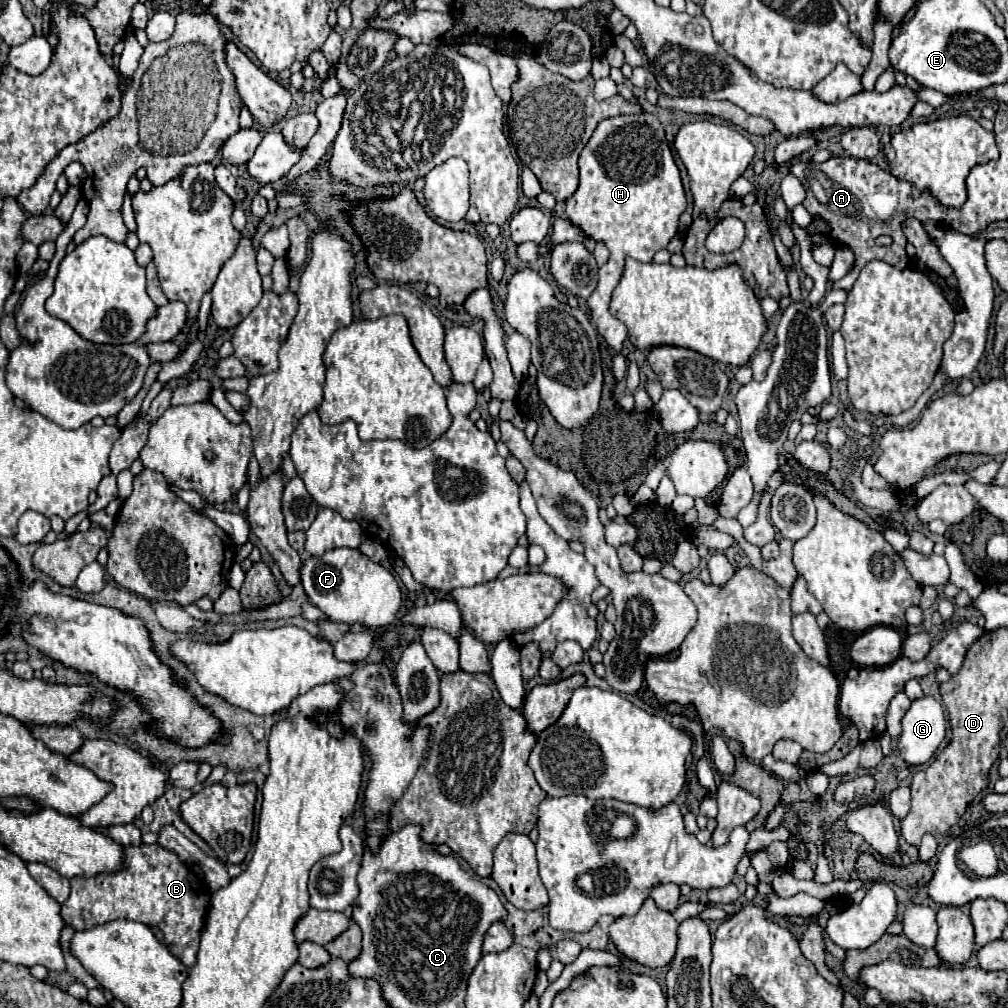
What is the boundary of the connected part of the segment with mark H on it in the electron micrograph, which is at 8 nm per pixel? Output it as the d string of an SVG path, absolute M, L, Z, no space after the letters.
M648 112L620 114L614 118L604 118L596 126L596 130L590 136L588 144L584 146L584 150L580 152L578 166L580 166L580 186L574 192L574 196L570 200L566 200L566 214L568 214L570 222L574 226L578 226L586 236L594 238L596 242L604 242L606 248L610 250L610 258L600 268L600 274L598 274L598 288L586 300L586 304L590 308L590 316L592 316L598 332L604 336L604 340L608 342L608 346L614 352L620 352L622 342L628 336L628 330L618 318L614 318L610 314L608 306L610 306L610 296L622 278L624 260L626 260L626 256L632 256L642 262L652 262L654 254L668 246L668 242L678 232L678 220L680 220L682 212L688 208L686 192L682 186L680 170L678 170L676 160L666 142L664 128L662 128L660 120Z

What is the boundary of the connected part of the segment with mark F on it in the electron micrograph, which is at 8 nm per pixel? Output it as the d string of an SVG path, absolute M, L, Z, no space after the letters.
M334 548L328 550L324 556L310 556L302 562L300 580L308 600L334 622L364 622L370 628L382 628L394 622L400 608L402 592L396 578L384 566L374 564L360 550Z

